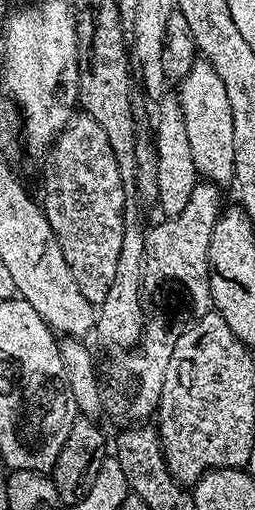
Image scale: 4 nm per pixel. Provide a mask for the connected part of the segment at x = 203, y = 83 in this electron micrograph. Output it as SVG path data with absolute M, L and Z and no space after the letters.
M197 58L178 88L177 95L181 114L185 114L185 131L189 138L189 151L193 154L193 166L204 181L216 186L234 185L233 110L229 106L229 94L225 94L221 76L206 58Z

